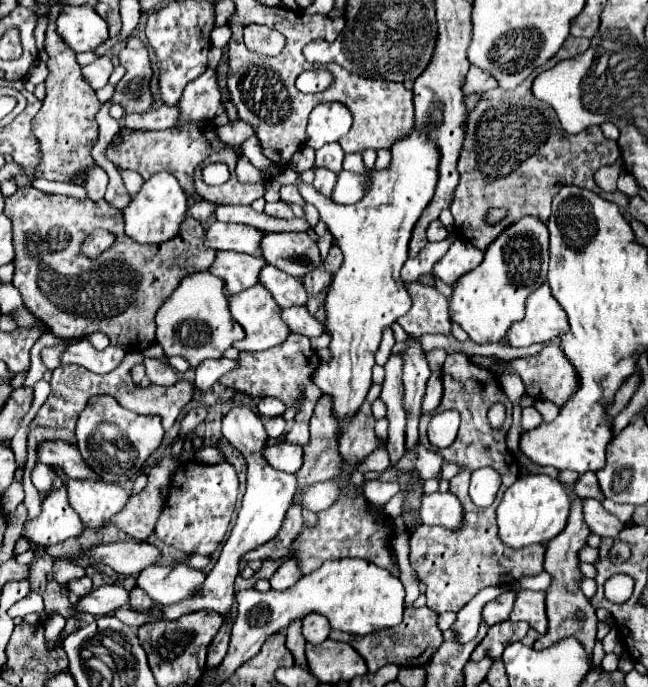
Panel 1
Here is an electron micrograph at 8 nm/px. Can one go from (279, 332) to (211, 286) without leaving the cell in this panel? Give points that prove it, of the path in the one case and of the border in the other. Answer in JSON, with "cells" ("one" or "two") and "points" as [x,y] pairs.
{"cells":"two","points":[[230,296],[229,307],[233,319],[246,332],[246,337],[233,346]]}

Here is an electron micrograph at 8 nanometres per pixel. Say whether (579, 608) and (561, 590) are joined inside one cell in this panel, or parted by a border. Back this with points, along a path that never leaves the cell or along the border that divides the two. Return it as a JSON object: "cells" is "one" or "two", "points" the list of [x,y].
{"cells":"one","points":[[576,601]]}

